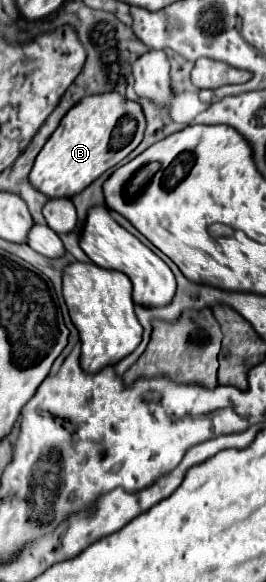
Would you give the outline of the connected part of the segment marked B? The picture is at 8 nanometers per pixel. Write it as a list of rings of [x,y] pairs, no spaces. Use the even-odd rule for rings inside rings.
[[[118,93],[84,97],[68,111],[68,115],[64,115],[58,129],[38,153],[30,171],[30,183],[48,199],[70,199],[136,149],[142,141],[142,133],[144,115],[138,103],[132,103]]]

